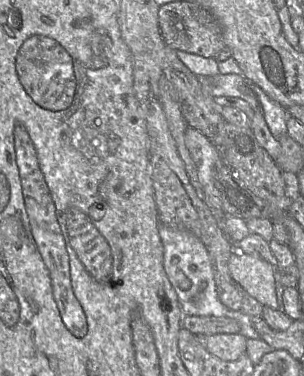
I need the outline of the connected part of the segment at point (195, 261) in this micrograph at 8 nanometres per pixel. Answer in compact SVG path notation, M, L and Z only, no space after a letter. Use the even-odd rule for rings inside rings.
M160 223L159 234L164 246L164 268L167 276L177 294L179 303L184 316L216 316L229 317L237 320L240 324L240 334L252 339L260 339L260 336L254 328L254 319L243 313L241 310L232 310L226 307L219 299L214 280L214 268L204 243L194 233L183 228L175 228ZM200 283L207 283L207 287L200 291Z

